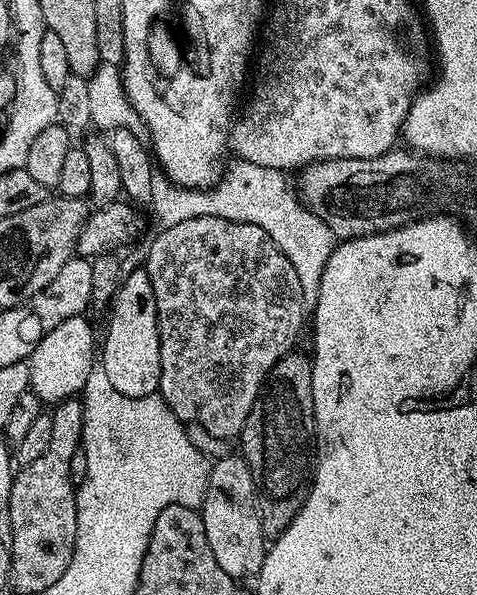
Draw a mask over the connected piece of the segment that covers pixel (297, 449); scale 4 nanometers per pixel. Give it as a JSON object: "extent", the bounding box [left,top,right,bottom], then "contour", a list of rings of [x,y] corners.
{"extent":[241,350,316,538],"contour":[[[299,350],[290,351],[266,375],[258,400],[242,427],[241,455],[254,475],[258,487],[258,512],[268,538],[277,538],[296,518],[310,493],[316,463],[314,399],[312,398],[311,357]]]}

